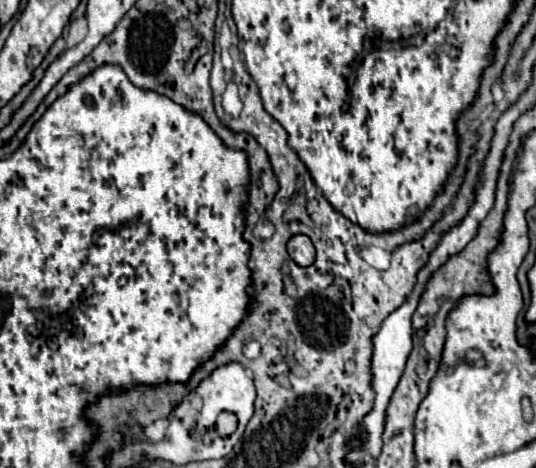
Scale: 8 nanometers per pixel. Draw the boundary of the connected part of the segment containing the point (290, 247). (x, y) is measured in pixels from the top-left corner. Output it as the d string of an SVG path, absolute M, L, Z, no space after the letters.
M299 234L291 236L291 240L287 242L287 252L299 266L311 266L311 262L315 262L313 244L303 244Z

